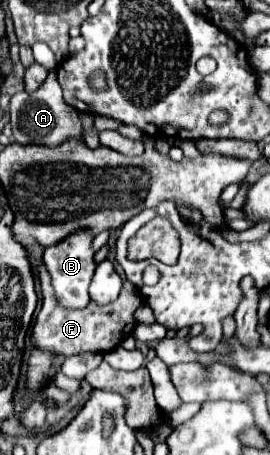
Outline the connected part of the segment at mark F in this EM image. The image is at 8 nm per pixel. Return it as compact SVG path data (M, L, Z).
M44 265L40 267L40 283L42 283L44 299L42 299L42 309L34 323L32 339L42 349L52 349L56 355L66 355L66 357L86 353L86 351L108 353L114 347L118 347L120 341L126 339L136 325L134 311L142 303L142 299L130 281L124 281L124 289L116 301L108 305L90 303L86 309L62 309L60 305L56 305L52 285L50 285L50 275Z

